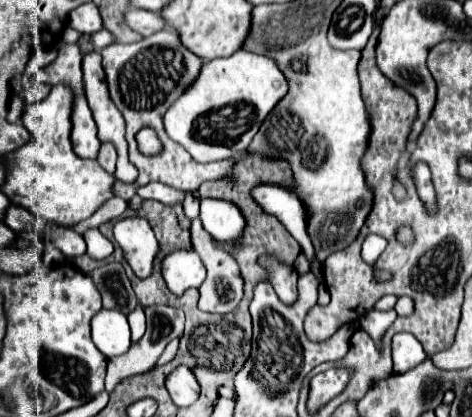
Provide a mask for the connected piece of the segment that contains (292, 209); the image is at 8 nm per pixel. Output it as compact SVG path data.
M259 185L259 189L253 189L253 197L257 203L263 205L263 209L271 215L277 215L287 231L293 235L293 239L301 245L307 261L311 263L311 271L317 275L317 279L323 283L323 273L321 273L321 263L317 261L313 243L307 233L307 213L303 203L289 191L281 187L269 187L269 185Z

